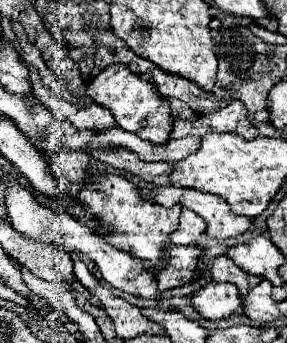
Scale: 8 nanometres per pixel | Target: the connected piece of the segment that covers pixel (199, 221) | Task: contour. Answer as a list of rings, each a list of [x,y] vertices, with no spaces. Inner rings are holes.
[[[184,209],[180,215],[180,225],[172,233],[170,241],[174,245],[190,245],[190,243],[196,243],[204,231],[206,231],[206,221],[198,213]]]

